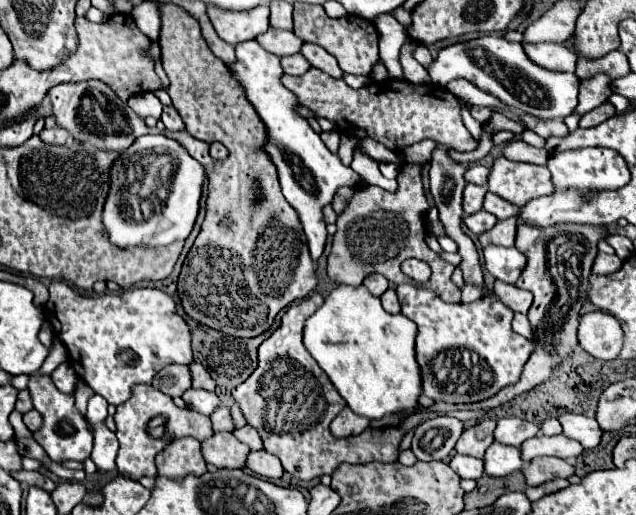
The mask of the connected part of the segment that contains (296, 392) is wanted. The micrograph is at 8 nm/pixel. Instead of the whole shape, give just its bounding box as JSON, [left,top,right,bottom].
[233,293,405,481]

